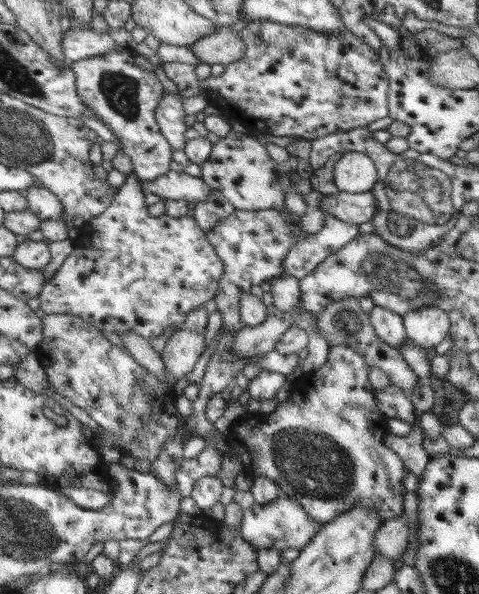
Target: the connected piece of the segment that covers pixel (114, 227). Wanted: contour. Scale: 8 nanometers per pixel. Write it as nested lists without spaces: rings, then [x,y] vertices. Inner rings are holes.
[[[133,170],[119,188],[110,209],[101,216],[86,220],[73,251],[39,296],[41,308],[47,315],[71,314],[123,339],[126,334],[137,332],[143,338],[153,340],[165,333],[172,337],[183,332],[187,314],[216,299],[227,265],[218,248],[208,239],[206,230],[195,216],[173,219],[151,216],[145,194],[142,179]]]

